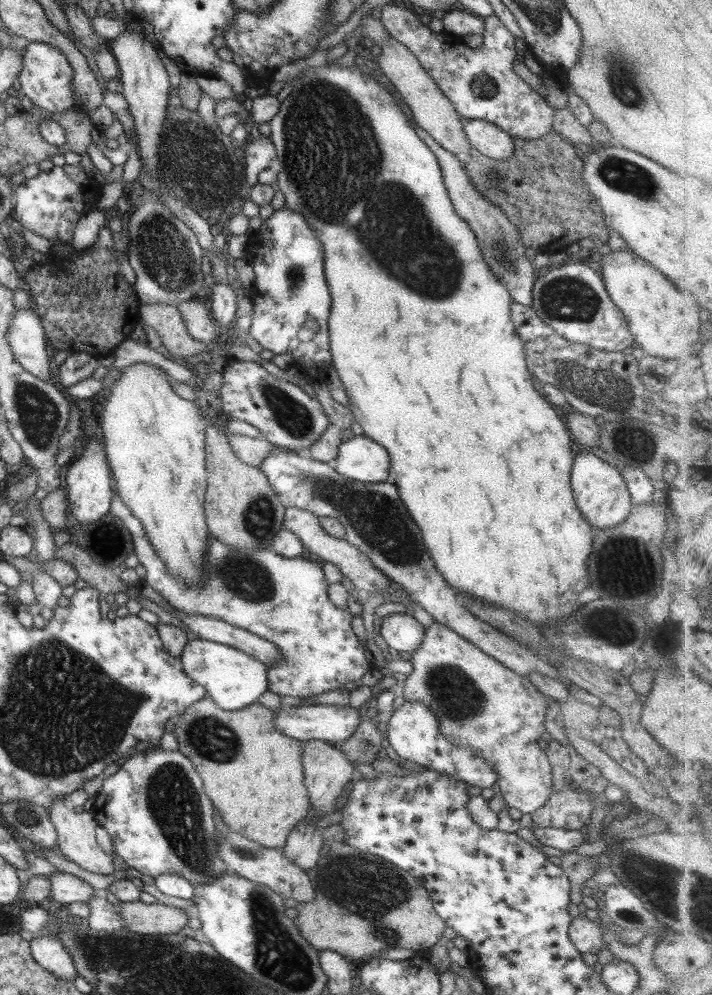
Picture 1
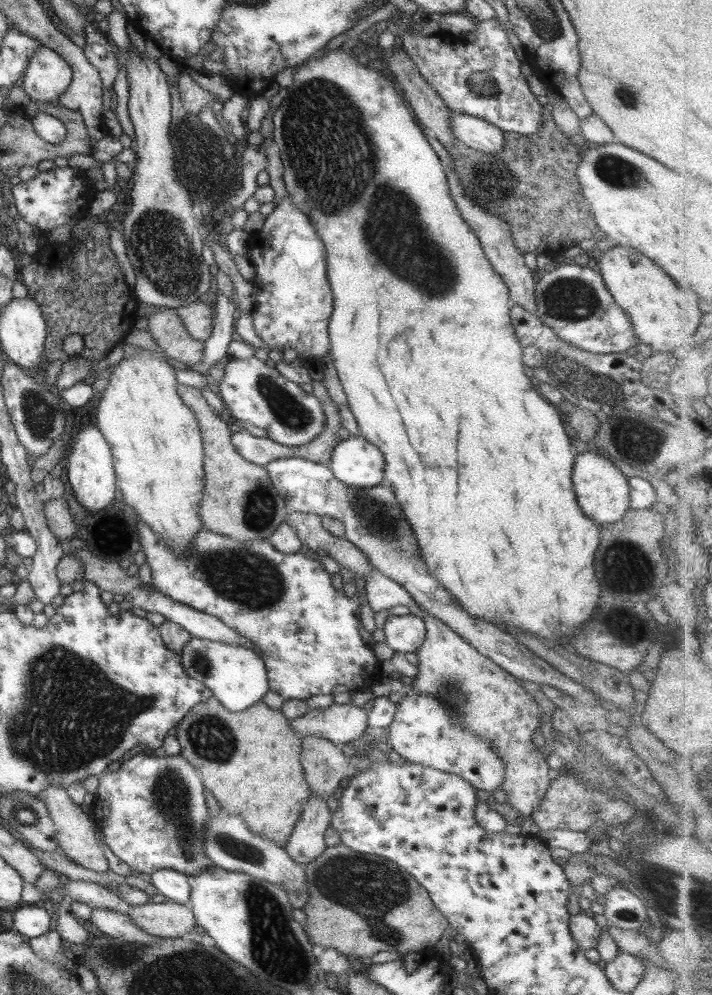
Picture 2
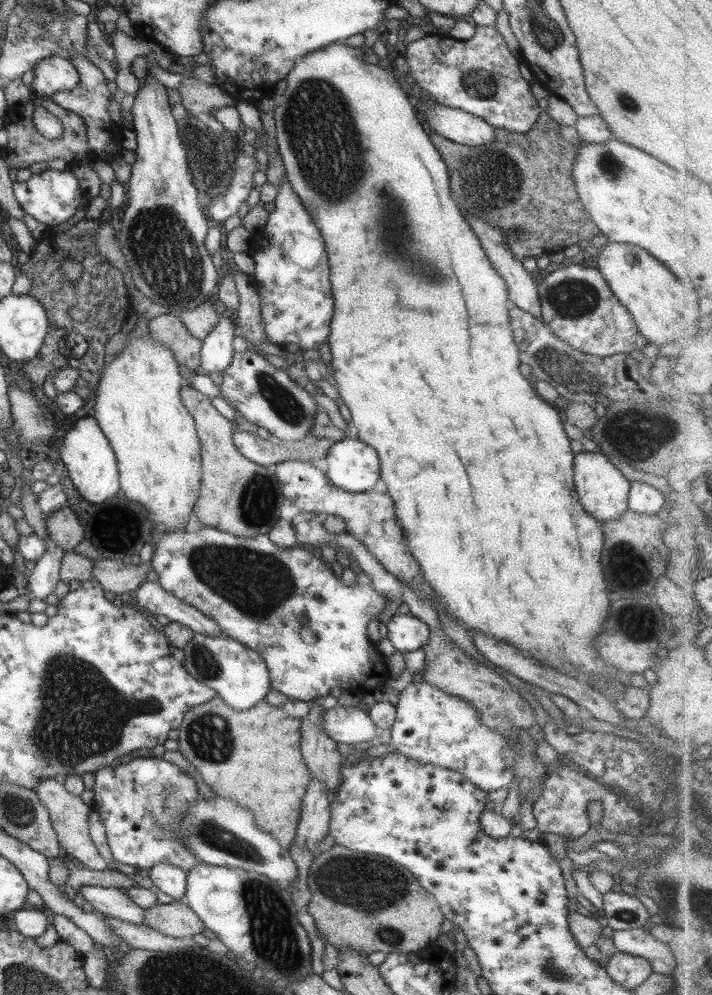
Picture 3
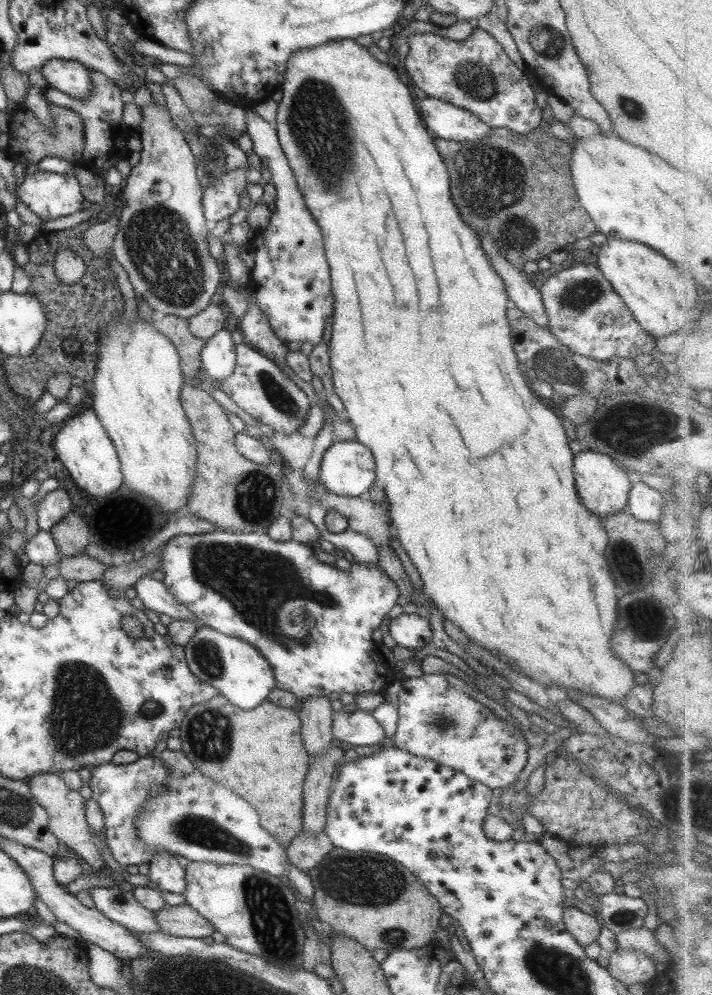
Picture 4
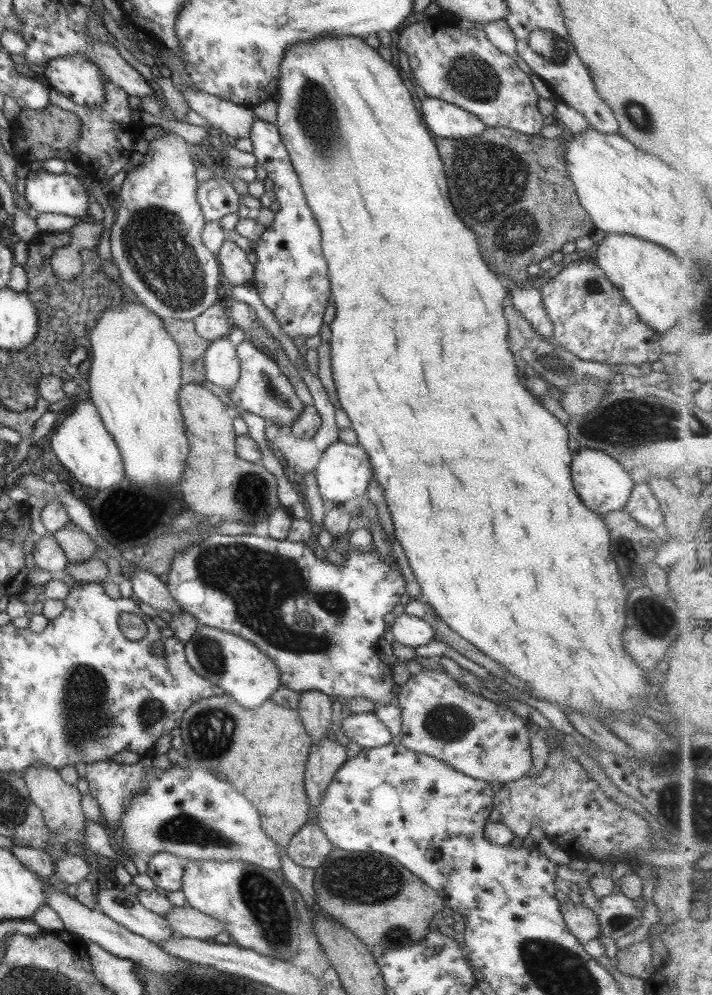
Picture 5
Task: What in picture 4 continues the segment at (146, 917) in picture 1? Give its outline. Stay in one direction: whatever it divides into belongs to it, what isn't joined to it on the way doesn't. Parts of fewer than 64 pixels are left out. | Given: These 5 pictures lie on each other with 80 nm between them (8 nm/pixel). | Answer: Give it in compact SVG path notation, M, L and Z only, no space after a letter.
M185 903L177 906L163 905L153 916L161 932L184 939L210 936L214 928Z

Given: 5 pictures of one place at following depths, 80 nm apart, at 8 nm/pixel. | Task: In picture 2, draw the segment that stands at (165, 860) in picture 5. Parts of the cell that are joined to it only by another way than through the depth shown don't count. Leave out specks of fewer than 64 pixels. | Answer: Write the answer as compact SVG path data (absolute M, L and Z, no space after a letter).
M162 868L150 874L150 884L158 894L179 904L189 902L189 884L186 875Z

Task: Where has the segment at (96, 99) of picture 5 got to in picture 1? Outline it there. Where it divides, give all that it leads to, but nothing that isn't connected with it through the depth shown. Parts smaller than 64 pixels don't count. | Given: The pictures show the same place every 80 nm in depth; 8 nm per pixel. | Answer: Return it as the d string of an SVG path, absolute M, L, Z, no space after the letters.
M31 41L24 46L17 80L19 91L27 96L33 105L50 113L79 110L76 106L76 94L72 91L73 75L69 61L58 48L39 41Z

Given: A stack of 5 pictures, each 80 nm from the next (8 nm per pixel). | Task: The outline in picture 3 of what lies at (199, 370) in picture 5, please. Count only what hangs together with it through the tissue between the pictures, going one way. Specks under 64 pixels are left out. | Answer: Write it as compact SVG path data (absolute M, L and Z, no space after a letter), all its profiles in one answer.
M164 313L148 320L150 338L171 351L175 362L187 370L198 371L202 341L193 338L178 316Z

